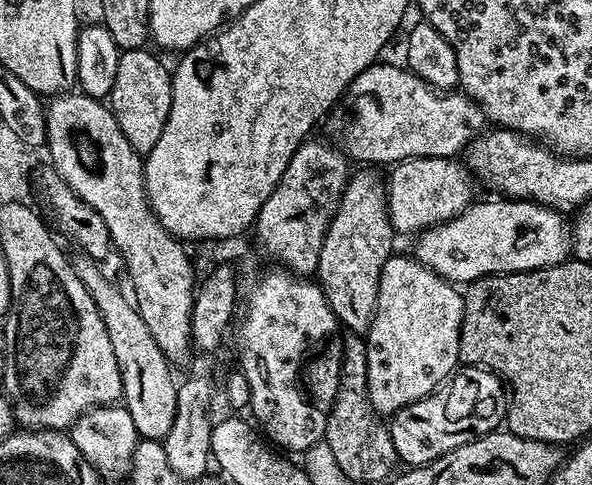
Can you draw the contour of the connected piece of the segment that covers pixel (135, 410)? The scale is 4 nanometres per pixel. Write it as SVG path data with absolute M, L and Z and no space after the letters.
M83 253L73 254L71 261L78 281L86 285L106 325L106 333L110 333L110 346L114 349L114 357L118 361L122 377L122 405L134 420L137 436L140 439L162 441L166 433L170 433L170 425L174 425L174 413L178 413L178 379L172 376L173 364L169 363L162 349L158 349L158 341L154 341L146 321L142 321L135 302L127 294L124 296L104 276L104 271L100 268L103 266Z

